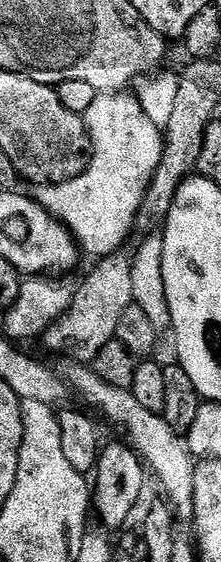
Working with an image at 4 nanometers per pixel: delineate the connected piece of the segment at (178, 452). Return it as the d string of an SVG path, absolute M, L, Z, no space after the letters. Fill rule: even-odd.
M94 366L71 367L65 371L65 379L70 390L81 395L91 406L100 407L104 415L115 423L120 423L132 435L133 446L139 452L139 458L148 468L155 470L159 483L163 486L162 494L173 508L174 516L180 524L190 524L195 517L193 505L193 477L197 466L196 460L187 443L163 419L162 414L145 409L141 401L125 387L109 385L109 381L102 379Z

